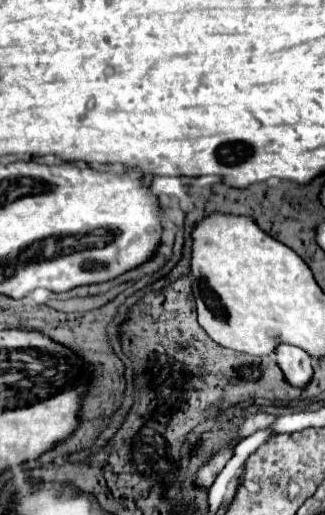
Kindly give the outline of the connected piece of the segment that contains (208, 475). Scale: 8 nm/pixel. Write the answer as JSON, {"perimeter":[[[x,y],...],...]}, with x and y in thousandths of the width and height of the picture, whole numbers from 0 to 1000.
{"perimeter":[[[705,872],[705,876],[686,876],[686,880],[668,880],[625,911],[612,911],[612,918],[606,918],[606,942],[649,946],[655,934],[662,934],[662,926],[668,926],[674,915],[686,911],[686,903],[711,891],[711,883],[717,883],[711,872]]]}

